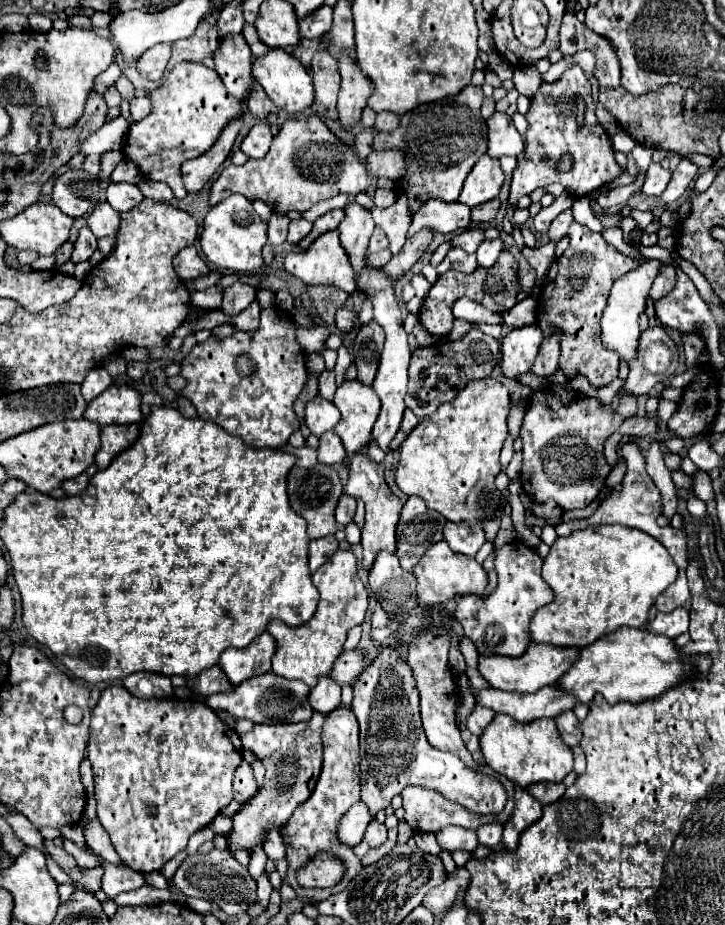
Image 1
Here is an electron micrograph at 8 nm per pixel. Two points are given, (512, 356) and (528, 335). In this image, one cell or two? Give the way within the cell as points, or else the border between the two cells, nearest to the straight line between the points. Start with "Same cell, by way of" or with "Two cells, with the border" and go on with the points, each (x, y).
Same cell, by way of (513, 356)

